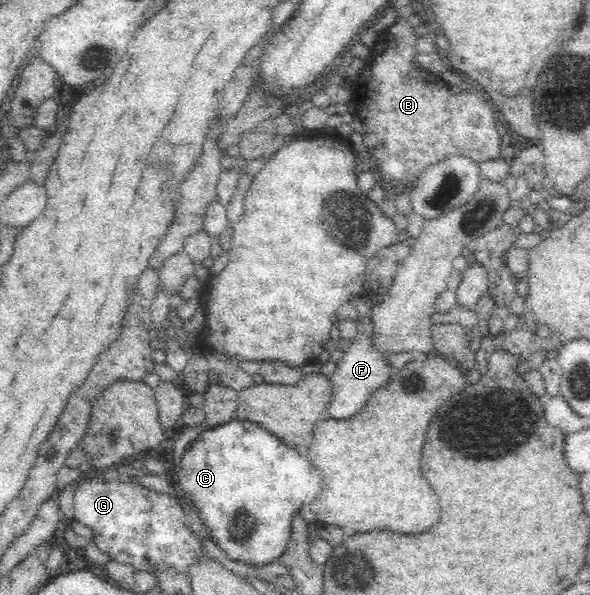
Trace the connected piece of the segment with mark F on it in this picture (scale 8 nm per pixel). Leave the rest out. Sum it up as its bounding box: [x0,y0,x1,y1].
[325,332,392,421]

